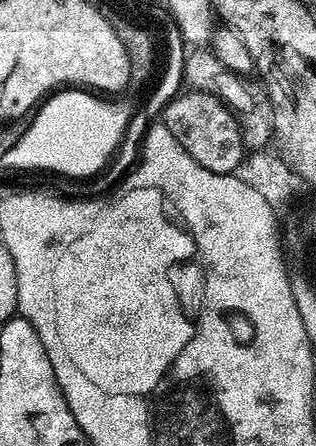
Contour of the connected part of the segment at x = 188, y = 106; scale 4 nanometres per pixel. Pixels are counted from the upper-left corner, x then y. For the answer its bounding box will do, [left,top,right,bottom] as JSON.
[163,91,247,176]

